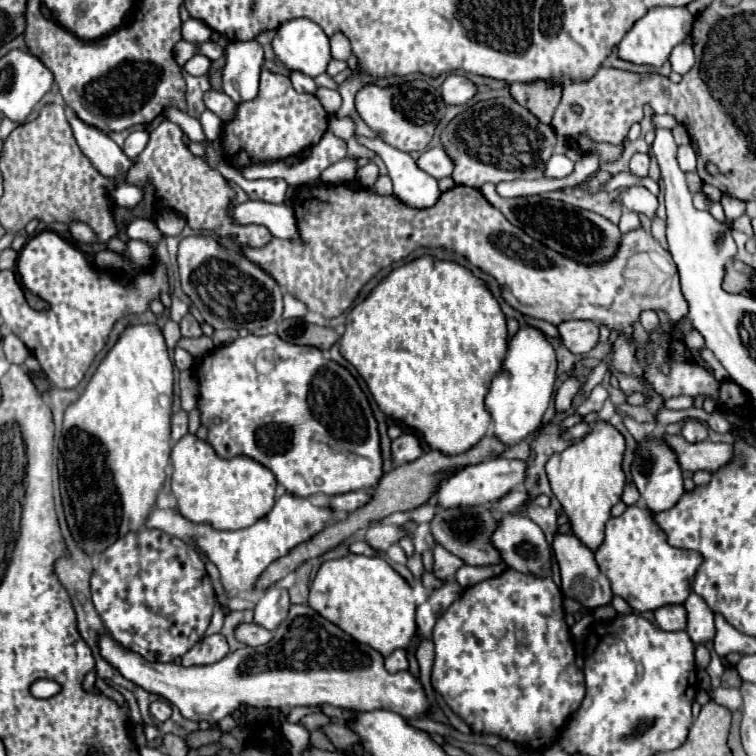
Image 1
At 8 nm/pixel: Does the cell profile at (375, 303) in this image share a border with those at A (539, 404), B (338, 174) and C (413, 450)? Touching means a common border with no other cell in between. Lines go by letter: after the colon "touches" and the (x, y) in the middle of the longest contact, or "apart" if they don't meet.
A: touches (490, 386)
B: apart
C: touches (415, 434)

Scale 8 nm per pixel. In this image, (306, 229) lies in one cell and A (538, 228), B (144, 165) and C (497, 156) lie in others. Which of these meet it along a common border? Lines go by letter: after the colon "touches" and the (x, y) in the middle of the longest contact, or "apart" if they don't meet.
A: touches (543, 243)
B: touches (255, 247)
C: touches (468, 185)

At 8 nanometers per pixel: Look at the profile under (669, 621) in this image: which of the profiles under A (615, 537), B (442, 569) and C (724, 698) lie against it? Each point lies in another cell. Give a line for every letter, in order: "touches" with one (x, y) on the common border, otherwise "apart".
A: touches (669, 604)
B: apart
C: apart

